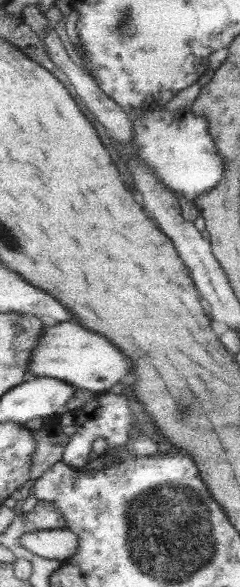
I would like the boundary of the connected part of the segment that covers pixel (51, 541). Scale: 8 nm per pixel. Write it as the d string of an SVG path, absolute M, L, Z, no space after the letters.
M71 529L33 531L21 537L21 546L38 556L65 561L77 553L80 537Z

